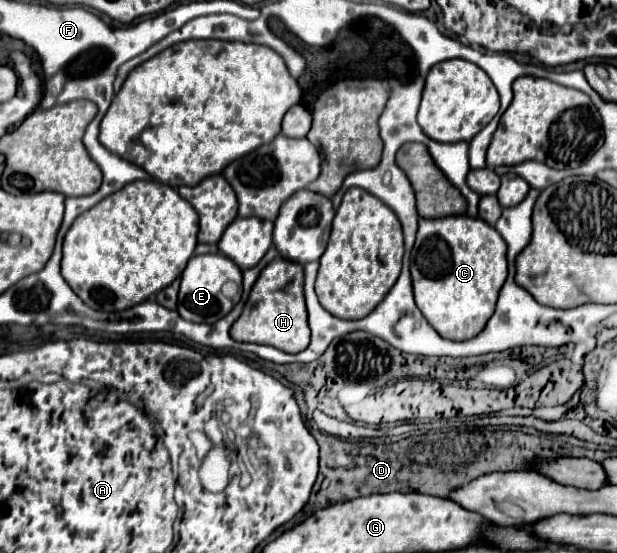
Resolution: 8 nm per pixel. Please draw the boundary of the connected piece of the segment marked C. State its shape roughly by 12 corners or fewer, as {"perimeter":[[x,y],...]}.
{"perimeter":[[468,215],[420,219],[410,271],[444,339],[486,327],[506,241]]}

